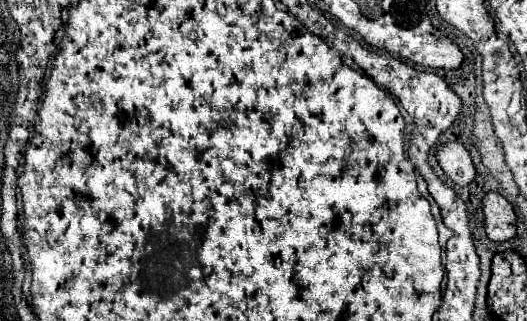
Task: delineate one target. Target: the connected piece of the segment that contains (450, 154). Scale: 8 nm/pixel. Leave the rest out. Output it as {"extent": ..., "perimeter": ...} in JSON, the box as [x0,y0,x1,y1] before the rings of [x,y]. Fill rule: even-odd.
{"extent":[438,143,476,187],"perimeter":[[[462,143],[442,145],[438,149],[438,163],[444,169],[444,173],[460,187],[468,185],[476,175],[470,151]]]}

